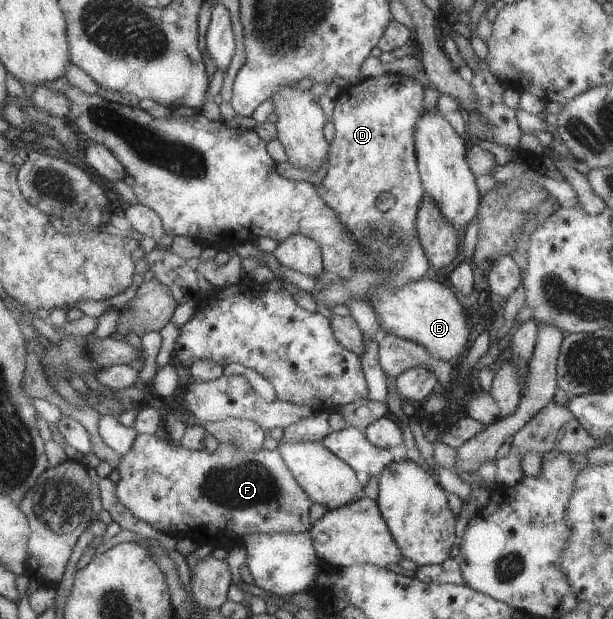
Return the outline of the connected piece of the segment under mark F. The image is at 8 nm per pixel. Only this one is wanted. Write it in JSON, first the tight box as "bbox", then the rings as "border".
{"bbox":[117,433,313,549],"border":[[[137,433],[132,447],[129,452],[124,455],[122,463],[117,468],[120,479],[117,483],[117,496],[119,500],[133,513],[135,518],[146,522],[155,530],[161,531],[163,534],[173,536],[175,538],[189,538],[192,542],[196,542],[199,545],[209,544],[213,548],[221,547],[231,549],[239,545],[243,538],[251,533],[300,533],[309,530],[310,520],[308,512],[310,506],[313,504],[312,500],[303,492],[303,489],[292,478],[289,469],[284,465],[283,459],[277,449],[272,451],[263,450],[263,448],[250,452],[245,452],[239,447],[232,445],[231,443],[221,443],[214,453],[205,451],[194,451],[184,449],[175,444],[172,441],[162,441],[155,438],[155,435],[146,435],[143,433]]]}

